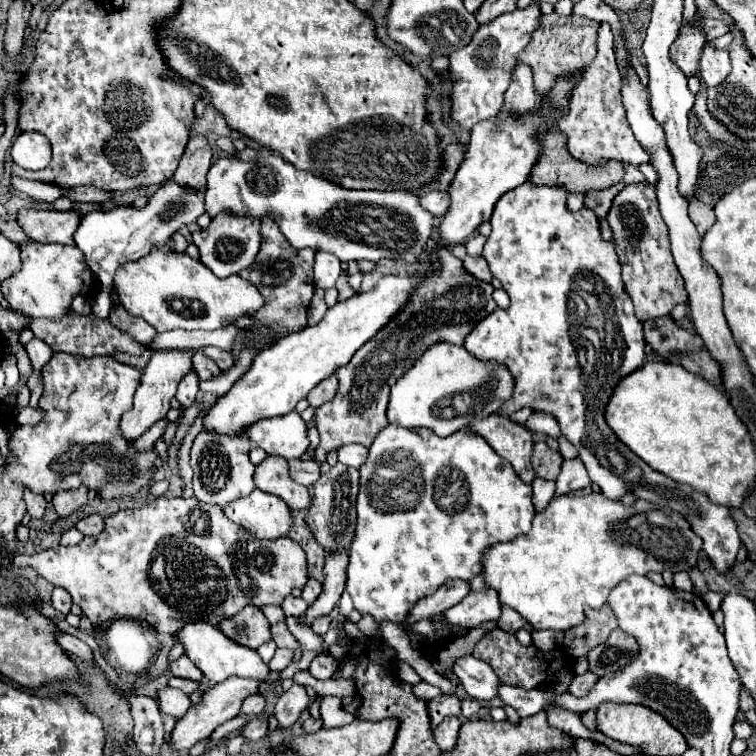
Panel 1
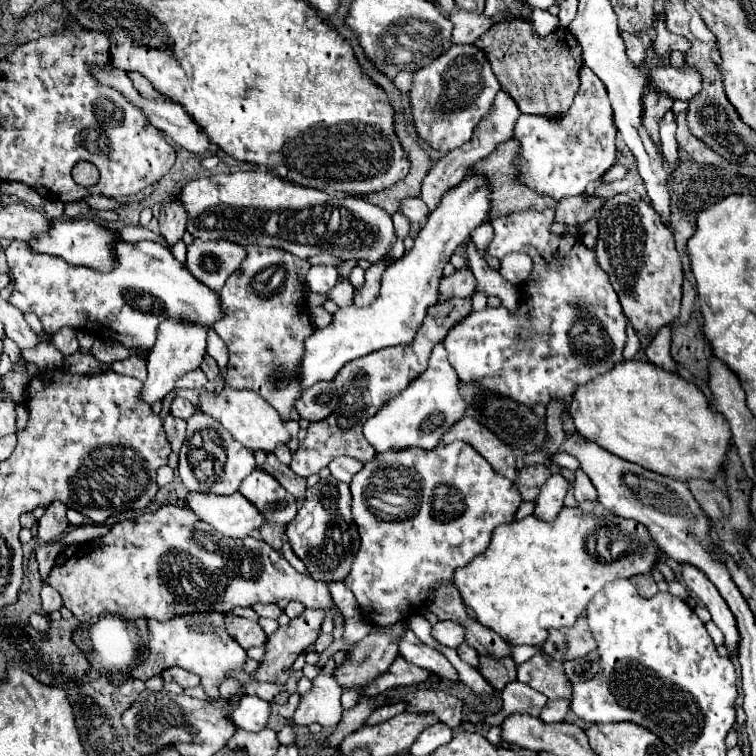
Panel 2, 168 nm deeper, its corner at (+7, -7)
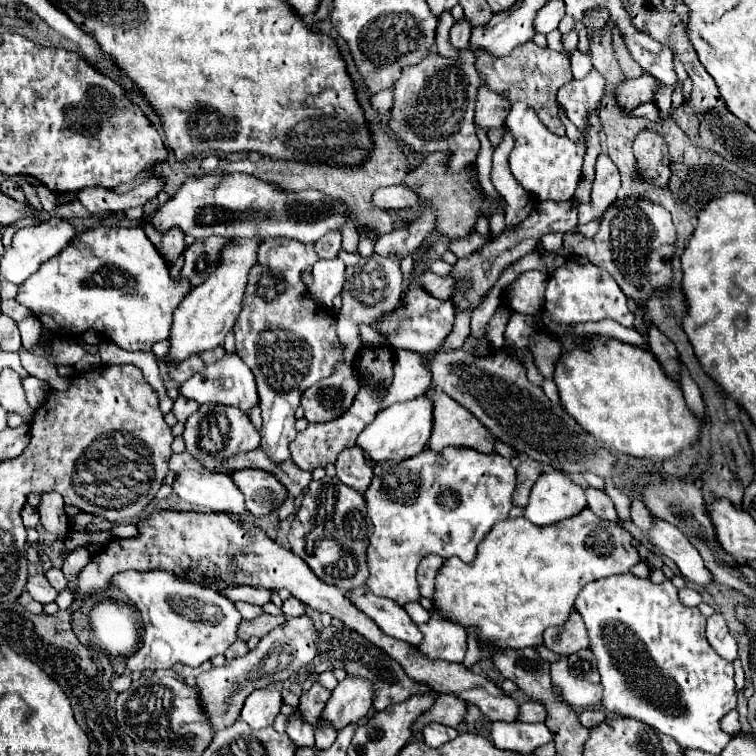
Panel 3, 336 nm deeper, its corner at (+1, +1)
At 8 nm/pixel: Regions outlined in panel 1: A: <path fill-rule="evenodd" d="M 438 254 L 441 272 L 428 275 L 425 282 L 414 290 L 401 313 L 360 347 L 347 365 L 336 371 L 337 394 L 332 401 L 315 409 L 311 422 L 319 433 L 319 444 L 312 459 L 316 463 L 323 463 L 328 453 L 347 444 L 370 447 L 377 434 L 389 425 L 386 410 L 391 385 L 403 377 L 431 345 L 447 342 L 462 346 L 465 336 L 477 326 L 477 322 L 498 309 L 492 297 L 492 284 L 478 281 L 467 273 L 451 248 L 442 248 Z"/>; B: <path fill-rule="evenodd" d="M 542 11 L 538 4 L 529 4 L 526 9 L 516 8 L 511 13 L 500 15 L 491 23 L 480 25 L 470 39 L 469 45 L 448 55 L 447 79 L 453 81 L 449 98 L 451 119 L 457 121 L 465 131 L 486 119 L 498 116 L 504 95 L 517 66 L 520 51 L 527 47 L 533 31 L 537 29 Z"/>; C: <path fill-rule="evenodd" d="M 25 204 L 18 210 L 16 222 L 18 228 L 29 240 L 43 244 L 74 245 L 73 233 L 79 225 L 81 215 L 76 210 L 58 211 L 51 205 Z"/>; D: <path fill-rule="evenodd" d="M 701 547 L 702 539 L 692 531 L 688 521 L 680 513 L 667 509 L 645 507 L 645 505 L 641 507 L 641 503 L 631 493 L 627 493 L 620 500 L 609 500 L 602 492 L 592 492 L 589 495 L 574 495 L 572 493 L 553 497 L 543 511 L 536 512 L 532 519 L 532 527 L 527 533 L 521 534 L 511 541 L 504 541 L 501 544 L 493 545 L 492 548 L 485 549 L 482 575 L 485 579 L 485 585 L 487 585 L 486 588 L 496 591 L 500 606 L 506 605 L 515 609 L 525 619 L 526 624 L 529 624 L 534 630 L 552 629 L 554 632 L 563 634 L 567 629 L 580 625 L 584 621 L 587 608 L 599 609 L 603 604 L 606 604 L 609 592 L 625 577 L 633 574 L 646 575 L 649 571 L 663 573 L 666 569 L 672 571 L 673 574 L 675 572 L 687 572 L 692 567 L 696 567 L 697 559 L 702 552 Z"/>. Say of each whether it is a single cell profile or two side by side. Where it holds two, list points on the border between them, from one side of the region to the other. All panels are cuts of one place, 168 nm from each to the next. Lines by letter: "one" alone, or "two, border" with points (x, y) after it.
A: one
B: one
C: one
D: one

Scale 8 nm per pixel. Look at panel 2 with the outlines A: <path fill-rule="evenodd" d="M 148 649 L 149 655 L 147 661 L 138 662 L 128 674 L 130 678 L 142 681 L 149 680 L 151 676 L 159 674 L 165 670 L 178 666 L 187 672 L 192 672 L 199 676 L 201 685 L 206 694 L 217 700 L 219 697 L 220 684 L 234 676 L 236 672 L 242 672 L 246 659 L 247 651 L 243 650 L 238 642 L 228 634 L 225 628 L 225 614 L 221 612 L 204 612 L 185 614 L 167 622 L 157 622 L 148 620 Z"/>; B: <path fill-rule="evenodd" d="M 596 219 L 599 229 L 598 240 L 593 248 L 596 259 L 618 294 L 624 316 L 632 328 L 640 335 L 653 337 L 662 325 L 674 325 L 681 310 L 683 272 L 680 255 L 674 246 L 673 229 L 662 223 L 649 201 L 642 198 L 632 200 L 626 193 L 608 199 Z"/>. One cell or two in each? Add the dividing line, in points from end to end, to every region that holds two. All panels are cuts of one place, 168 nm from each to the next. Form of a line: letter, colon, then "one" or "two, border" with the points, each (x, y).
A: one
B: one

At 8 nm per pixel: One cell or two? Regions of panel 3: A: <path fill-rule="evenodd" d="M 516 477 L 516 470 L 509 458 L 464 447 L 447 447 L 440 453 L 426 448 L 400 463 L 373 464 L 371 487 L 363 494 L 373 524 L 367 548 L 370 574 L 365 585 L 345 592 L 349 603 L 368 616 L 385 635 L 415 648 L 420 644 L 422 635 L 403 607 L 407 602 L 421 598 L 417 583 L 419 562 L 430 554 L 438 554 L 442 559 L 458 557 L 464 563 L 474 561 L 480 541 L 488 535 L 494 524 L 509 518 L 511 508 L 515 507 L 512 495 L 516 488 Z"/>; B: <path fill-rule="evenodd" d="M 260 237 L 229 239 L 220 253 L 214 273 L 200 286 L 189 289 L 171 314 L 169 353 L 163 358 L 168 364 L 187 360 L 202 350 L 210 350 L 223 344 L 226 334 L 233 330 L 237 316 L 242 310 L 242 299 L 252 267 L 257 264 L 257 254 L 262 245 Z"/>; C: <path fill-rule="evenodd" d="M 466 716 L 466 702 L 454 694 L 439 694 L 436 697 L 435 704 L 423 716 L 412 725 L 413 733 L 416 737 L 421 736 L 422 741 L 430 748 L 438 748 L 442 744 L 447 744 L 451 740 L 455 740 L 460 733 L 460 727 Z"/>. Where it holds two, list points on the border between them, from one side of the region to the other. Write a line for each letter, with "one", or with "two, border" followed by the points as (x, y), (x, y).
A: two, border (365, 585), (377, 595), (389, 597), (403, 606)
B: one
C: two, border (459, 728), (443, 723), (430, 722), (420, 731), (420, 735)

